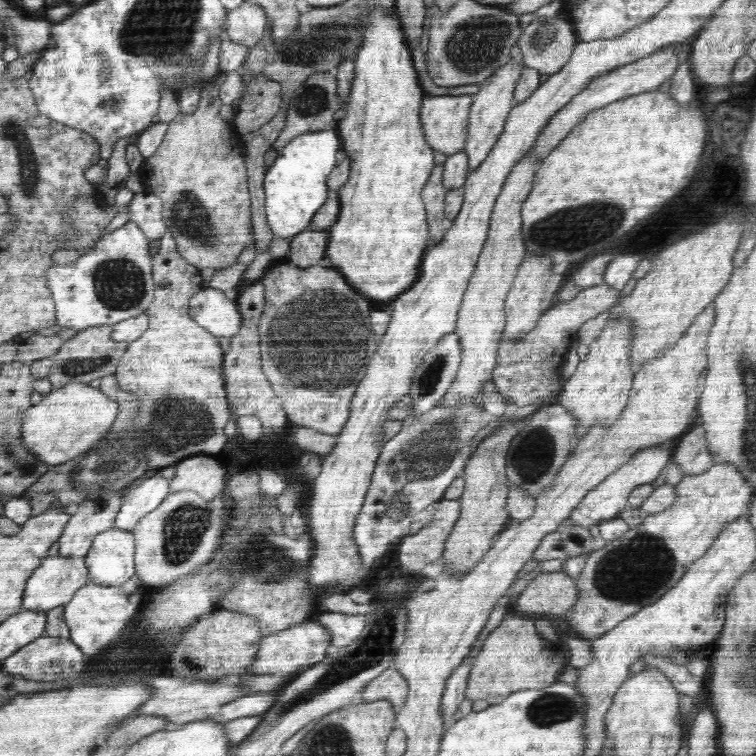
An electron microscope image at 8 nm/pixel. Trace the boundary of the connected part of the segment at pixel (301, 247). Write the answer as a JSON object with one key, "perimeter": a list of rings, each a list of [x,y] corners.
{"perimeter":[[[304,230],[292,237],[290,252],[284,259],[290,265],[300,268],[317,265],[320,258],[327,255],[329,233],[324,231]]]}

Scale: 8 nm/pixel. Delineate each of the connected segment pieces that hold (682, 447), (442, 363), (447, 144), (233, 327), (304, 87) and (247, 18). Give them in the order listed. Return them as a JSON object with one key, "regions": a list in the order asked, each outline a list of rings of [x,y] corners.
{"regions":[[[[704,425],[692,428],[690,432],[679,438],[672,450],[670,464],[678,465],[685,475],[705,473],[716,463],[716,457],[708,451],[706,442]]],[[[455,332],[444,335],[436,346],[422,358],[422,364],[416,368],[412,376],[412,387],[408,396],[412,397],[412,412],[410,416],[402,421],[402,426],[409,425],[416,417],[423,412],[428,412],[438,405],[444,398],[448,390],[452,387],[452,382],[456,380],[461,363],[462,345]]],[[[473,95],[425,97],[420,119],[427,144],[438,152],[451,155],[464,149]]],[[[210,286],[203,287],[195,292],[189,300],[188,314],[198,326],[205,328],[214,336],[232,338],[242,326],[242,315],[238,310],[236,300],[228,299],[221,290],[216,290]]],[[[330,71],[311,74],[294,91],[291,104],[287,113],[287,124],[285,130],[280,134],[276,143],[272,146],[281,151],[288,142],[302,134],[337,129],[338,121],[335,121],[335,114],[343,109],[343,102],[338,96],[336,75]]],[[[249,2],[227,11],[226,23],[229,39],[250,49],[264,36],[268,26],[264,9]]]]}

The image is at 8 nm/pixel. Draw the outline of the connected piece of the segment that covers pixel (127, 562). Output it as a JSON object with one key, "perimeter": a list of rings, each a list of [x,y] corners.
{"perimeter":[[[114,527],[97,534],[85,556],[90,581],[121,586],[136,575],[134,552],[131,531]]]}

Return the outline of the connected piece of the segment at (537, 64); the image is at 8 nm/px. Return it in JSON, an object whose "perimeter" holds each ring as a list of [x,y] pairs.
{"perimeter":[[[557,15],[535,18],[518,40],[523,62],[540,74],[556,74],[570,60],[577,34],[570,22]]]}

